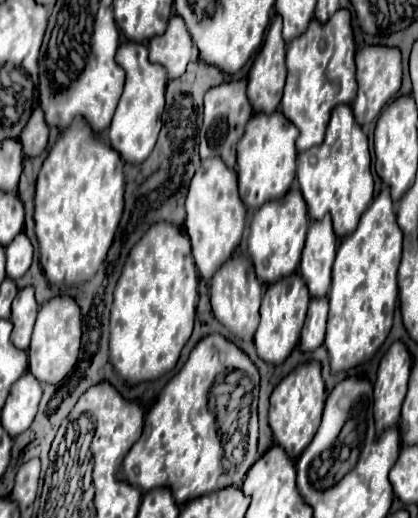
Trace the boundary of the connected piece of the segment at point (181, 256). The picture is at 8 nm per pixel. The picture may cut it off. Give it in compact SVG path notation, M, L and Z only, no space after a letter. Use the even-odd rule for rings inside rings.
M171 222L153 224L141 236L141 240L131 248L113 292L109 334L111 364L127 382L139 384L143 380L155 380L157 376L169 372L177 364L179 352L193 332L195 306L199 298L197 280L199 280L199 272L191 256L189 238L181 228L177 228Z

